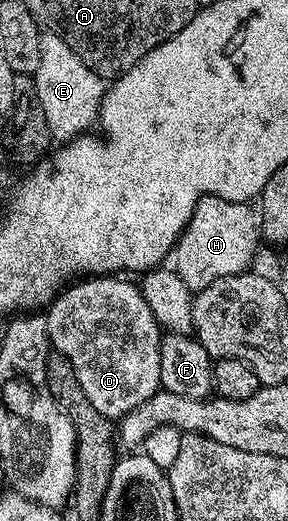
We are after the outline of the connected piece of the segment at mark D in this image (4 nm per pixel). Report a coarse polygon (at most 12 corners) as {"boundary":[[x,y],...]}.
{"boundary":[[117,275],[45,313],[86,399],[122,420],[160,390],[163,331]]}

